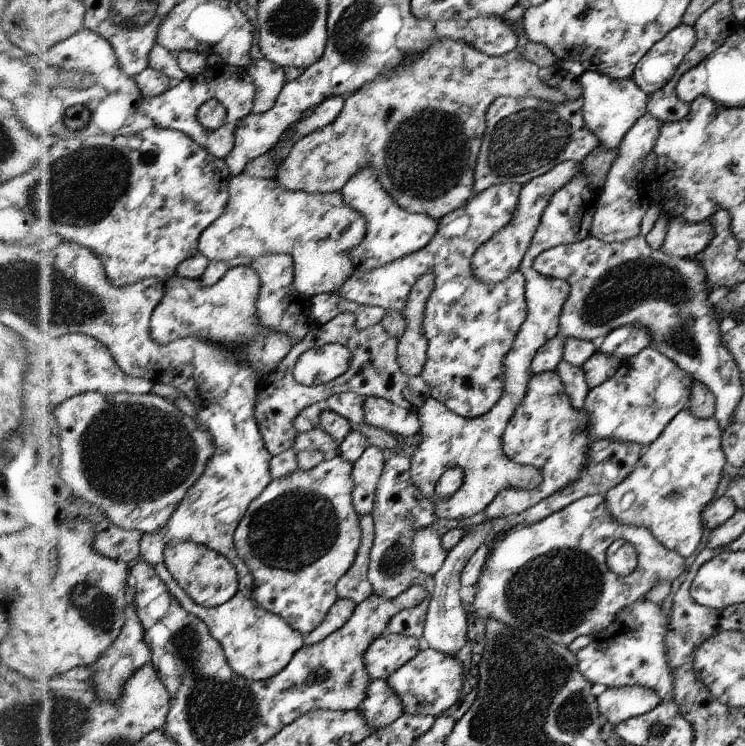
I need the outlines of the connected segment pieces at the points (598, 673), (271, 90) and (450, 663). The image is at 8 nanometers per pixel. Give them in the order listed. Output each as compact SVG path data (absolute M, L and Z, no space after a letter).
M642 600L624 608L619 618L602 634L594 635L592 642L579 650L576 655L579 671L592 684L603 684L608 688L642 686L652 688L663 698L663 702L673 699L674 676L666 660L666 632L670 624L669 615L662 614L661 606L652 601Z
M267 57L262 60L254 60L248 69L252 78L259 89L259 95L256 96L254 114L256 112L268 112L276 106L280 93L286 88L286 70L279 64L274 64Z
M423 647L410 662L395 670L388 678L388 686L396 692L404 706L403 714L412 716L445 714L460 698L465 681L460 657L446 656L429 647Z

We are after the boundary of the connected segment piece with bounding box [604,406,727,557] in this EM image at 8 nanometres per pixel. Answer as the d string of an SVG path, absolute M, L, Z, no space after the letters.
M686 406L644 450L635 470L604 495L610 516L622 526L647 528L668 550L688 557L702 540L702 510L714 498L726 467L714 418L696 418Z

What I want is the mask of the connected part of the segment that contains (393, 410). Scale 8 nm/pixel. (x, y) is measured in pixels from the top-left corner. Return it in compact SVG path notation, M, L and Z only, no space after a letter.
M367 397L365 414L365 423L395 435L402 448L409 445L417 447L422 442L416 410L406 410L384 398Z

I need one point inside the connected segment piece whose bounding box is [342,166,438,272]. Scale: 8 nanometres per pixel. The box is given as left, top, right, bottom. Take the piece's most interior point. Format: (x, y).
(393, 232)

